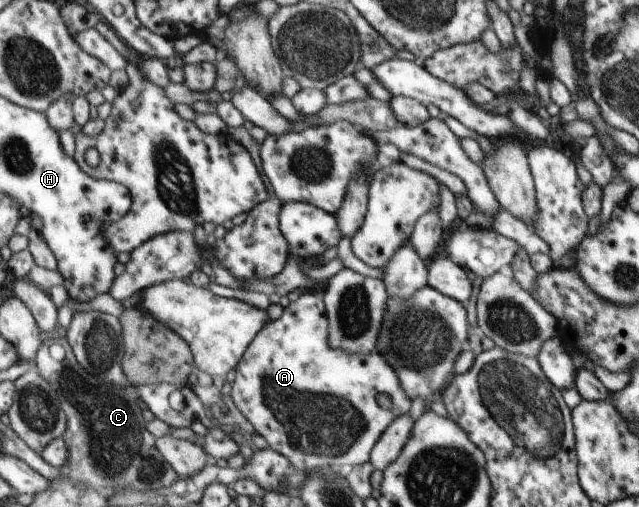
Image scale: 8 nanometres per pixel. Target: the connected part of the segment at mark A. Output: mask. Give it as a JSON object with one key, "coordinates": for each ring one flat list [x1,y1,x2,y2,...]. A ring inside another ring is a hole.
{"coordinates":[[316,291,304,293,290,302,282,317,270,323,255,340,236,369,232,398,242,414,253,424,270,447,288,457,297,470,339,469,343,465,367,463,371,452,402,413,409,413,410,399,399,383,394,368,377,351,367,355,331,349,325,306],[378,395,388,395,392,409,378,405]]}

